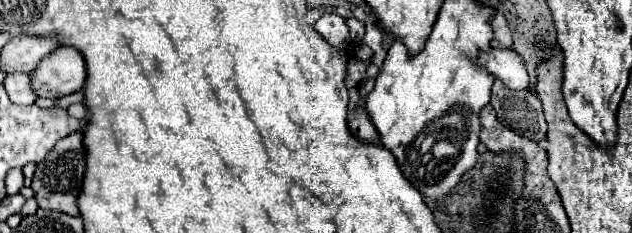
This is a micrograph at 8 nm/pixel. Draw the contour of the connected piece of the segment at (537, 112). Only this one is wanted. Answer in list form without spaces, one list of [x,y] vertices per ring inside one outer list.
[[[495,79],[491,91],[491,105],[503,125],[531,141],[545,141],[547,121],[541,101],[531,91],[511,91]]]

